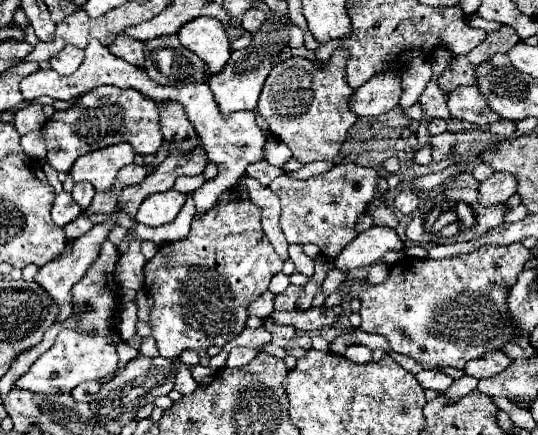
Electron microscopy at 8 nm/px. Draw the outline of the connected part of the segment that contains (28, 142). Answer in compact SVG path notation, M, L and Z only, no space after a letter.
M40 130L28 132L22 136L22 150L26 154L30 154L36 160L44 160L46 158L46 148L44 148L44 138Z

